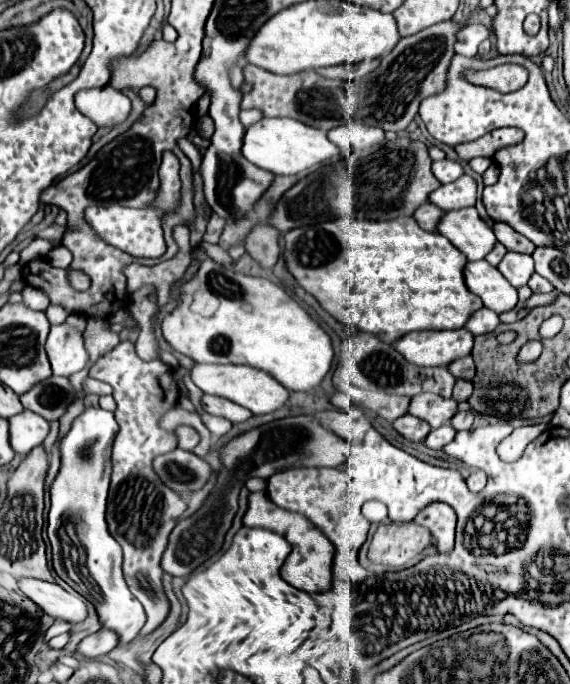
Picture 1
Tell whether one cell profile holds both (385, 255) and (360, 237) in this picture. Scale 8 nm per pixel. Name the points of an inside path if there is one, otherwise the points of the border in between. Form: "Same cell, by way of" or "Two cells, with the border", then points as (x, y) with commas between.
Same cell, by way of (382, 249), (374, 242)

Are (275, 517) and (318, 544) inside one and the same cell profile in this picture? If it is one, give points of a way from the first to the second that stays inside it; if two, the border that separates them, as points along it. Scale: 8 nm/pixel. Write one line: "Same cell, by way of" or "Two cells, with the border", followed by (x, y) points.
Same cell, by way of (295, 524), (298, 538)

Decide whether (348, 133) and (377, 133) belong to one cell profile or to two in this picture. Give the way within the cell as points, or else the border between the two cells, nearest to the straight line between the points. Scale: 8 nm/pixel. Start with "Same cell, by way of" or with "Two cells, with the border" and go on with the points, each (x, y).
Same cell, by way of (362, 135)

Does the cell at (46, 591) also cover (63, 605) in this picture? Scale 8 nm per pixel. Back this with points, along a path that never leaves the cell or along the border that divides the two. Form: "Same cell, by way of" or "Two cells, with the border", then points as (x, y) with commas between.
Same cell, by way of (54, 599)

